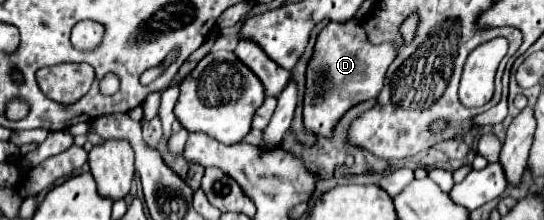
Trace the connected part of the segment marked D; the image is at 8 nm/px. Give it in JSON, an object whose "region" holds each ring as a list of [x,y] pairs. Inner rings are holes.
{"region":[[[359,21],[329,23],[317,37],[315,53],[307,67],[307,89],[303,99],[305,127],[315,135],[331,135],[337,119],[353,105],[365,99],[375,99],[383,87],[385,71],[395,59],[395,49],[389,45],[373,47],[365,41],[365,31]]]}

